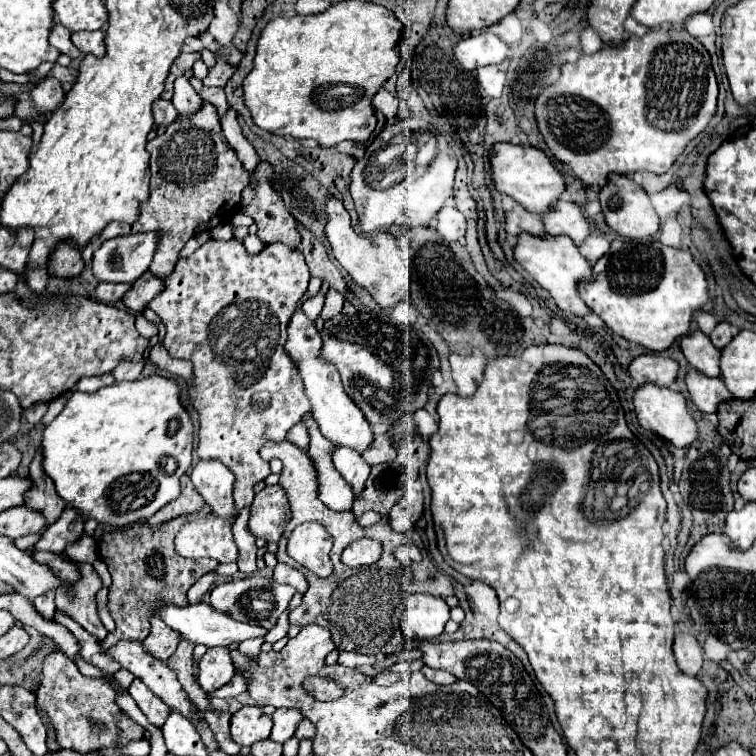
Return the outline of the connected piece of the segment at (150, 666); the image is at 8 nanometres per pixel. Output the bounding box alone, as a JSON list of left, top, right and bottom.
[106,642,220,752]

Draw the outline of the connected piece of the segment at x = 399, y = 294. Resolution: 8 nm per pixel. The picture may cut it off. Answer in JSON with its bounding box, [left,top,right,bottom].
[326,198,410,308]

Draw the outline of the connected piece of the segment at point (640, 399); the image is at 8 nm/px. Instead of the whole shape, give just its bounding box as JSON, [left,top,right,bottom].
[634,384,698,448]

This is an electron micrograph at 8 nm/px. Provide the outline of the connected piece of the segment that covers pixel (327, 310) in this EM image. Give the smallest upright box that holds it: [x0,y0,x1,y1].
[320,288,344,320]

